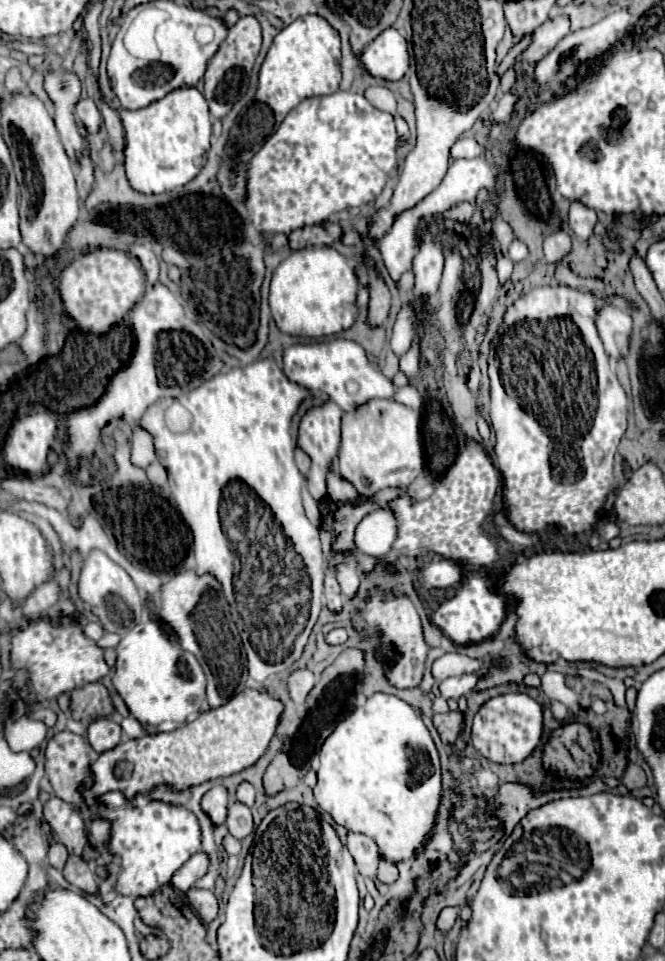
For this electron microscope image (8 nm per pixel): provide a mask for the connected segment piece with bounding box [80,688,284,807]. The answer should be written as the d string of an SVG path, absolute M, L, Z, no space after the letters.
M250 688L234 696L228 704L200 714L194 722L184 724L174 732L158 732L146 734L138 740L124 740L116 748L100 754L100 758L92 764L92 788L80 788L84 802L88 807L94 806L100 794L114 790L132 800L134 794L148 792L158 784L182 790L242 772L264 756L276 734L282 712L284 704L278 698Z

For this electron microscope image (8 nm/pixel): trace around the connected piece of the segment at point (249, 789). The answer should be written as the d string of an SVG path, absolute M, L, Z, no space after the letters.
M248 782L240 784L240 786L238 786L238 792L236 792L236 800L242 802L242 804L246 804L246 806L254 806L254 802L256 802L254 786L248 784Z

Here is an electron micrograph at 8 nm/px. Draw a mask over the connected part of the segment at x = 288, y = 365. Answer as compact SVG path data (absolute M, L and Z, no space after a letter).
M342 338L330 342L296 344L286 348L284 372L288 380L296 382L298 386L314 392L324 392L346 412L356 410L360 404L366 404L372 398L392 398L396 394L394 382L368 364L368 356L364 348L352 340L342 340Z

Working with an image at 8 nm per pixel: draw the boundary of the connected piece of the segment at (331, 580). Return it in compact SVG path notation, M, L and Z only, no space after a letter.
M328 568L326 572L326 582L324 582L324 596L326 596L326 606L330 612L338 614L342 610L342 594L340 594L340 584L336 582L334 570Z

